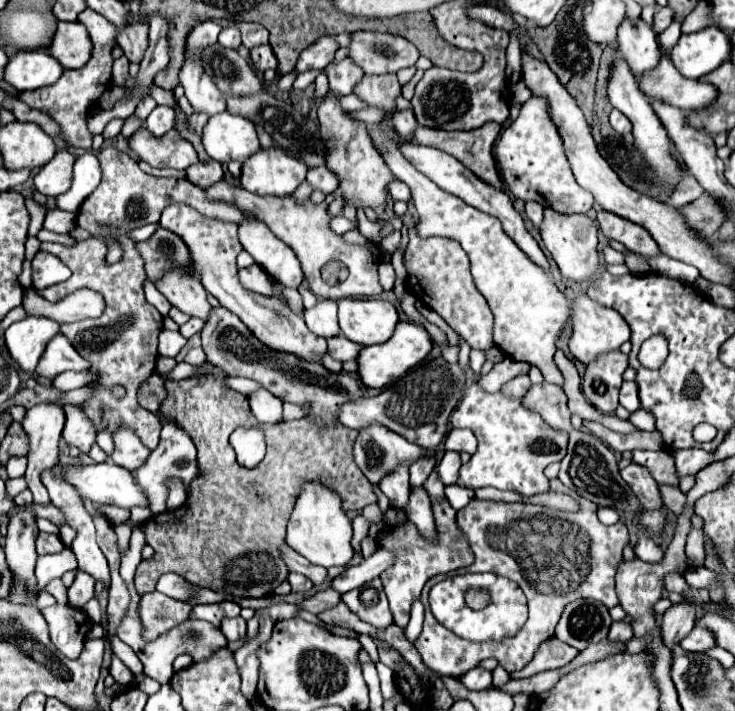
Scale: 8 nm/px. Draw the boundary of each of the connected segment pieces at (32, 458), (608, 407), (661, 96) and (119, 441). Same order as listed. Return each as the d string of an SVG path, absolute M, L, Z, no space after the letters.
M40 402L36 406L32 406L26 412L26 418L22 422L22 428L28 436L28 470L26 470L26 480L30 484L30 490L34 494L34 502L36 504L50 504L50 496L48 490L42 486L40 482L40 472L46 468L52 468L58 460L58 440L64 428L64 408L56 402Z
M608 352L600 360L586 364L582 378L582 392L588 402L602 414L612 414L618 406L618 390L622 384L622 374L628 368L628 356L622 352Z
M662 56L660 64L648 76L640 78L638 88L650 100L664 100L664 104L684 110L702 110L716 100L716 88L712 84L684 78L668 56Z
M120 426L112 434L112 438L114 438L114 452L110 454L110 458L118 466L136 470L140 468L140 464L144 464L150 450L142 444L140 438L136 438L136 432L132 432L128 426Z

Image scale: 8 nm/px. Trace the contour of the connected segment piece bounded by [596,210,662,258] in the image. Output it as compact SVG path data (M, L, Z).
M598 210L596 220L598 220L600 232L606 238L622 242L628 250L642 254L642 256L648 256L648 258L662 254L658 244L652 240L652 236L648 236L648 232L644 228L640 228L638 224L624 220L624 218L620 218L612 212L606 212L606 210Z

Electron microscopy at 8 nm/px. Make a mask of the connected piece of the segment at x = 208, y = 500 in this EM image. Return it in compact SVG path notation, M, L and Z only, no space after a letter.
M218 368L214 370L214 374L208 374L208 376L192 376L178 382L168 380L166 388L168 388L168 396L160 408L160 414L172 416L194 440L198 448L200 476L192 482L192 494L182 508L174 512L164 512L144 522L146 544L154 548L154 556L150 560L144 560L136 570L134 582L140 594L148 594L156 590L156 582L162 574L176 572L194 586L210 588L222 594L232 594L238 598L270 596L274 588L282 584L284 578L288 576L288 568L282 562L278 548L284 544L286 524L304 482L320 482L326 488L332 488L338 496L342 496L342 508L346 512L362 510L364 506L376 502L376 496L372 492L368 478L360 472L360 468L356 468L356 462L352 456L354 438L358 436L356 430L340 424L332 428L320 428L312 424L308 418L294 420L294 422L260 424L266 438L268 452L256 468L244 468L238 464L236 452L230 446L228 436L232 434L232 426L254 424L256 418L248 406L248 396L226 388L224 374Z

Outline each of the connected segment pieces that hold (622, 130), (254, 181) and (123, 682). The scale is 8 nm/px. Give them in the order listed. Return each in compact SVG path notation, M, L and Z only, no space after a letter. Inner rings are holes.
M612 110L612 114L610 114L610 126L612 126L618 134L628 134L628 132L632 132L630 120L628 120L622 112L618 112L618 110Z
M270 146L242 164L240 182L252 194L286 196L298 188L306 172L306 164L300 164L300 160L284 152L284 148Z
M112 654L112 663L110 665L110 674L114 676L114 680L120 684L120 686L128 686L132 680L134 680L134 674L120 662L118 656Z

